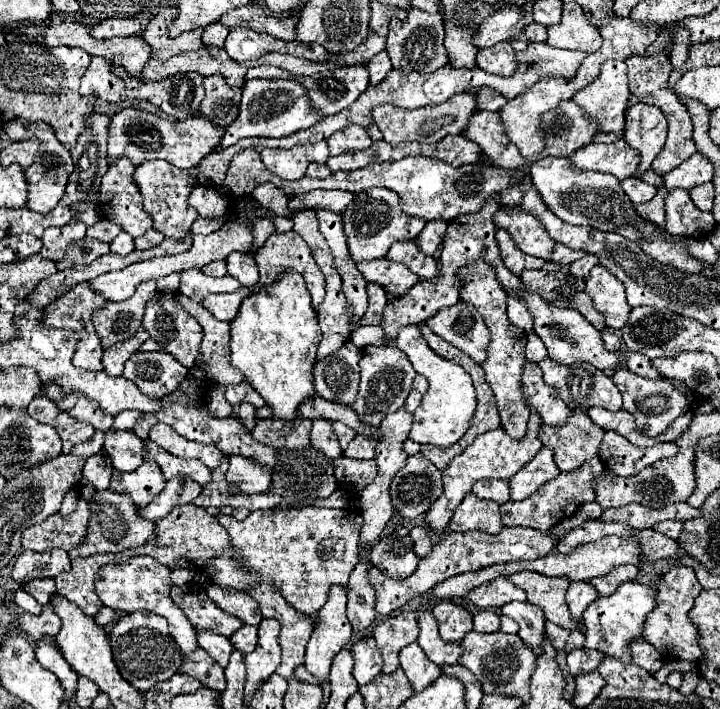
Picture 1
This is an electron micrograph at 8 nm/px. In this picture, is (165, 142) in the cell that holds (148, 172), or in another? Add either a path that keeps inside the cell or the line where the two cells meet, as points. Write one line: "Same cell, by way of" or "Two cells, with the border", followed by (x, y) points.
Two cells, with the border (135, 167), (140, 166), (144, 162), (156, 160), (165, 160), (182, 170), (197, 167)

